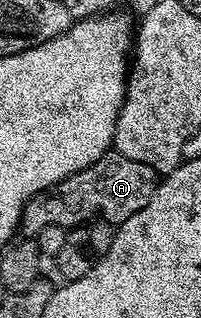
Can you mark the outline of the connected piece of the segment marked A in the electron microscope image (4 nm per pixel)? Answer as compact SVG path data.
M106 154L90 168L65 177L48 195L41 194L30 200L23 209L23 220L26 225L29 223L33 234L48 224L72 230L94 218L120 222L134 216L153 197L154 191L155 173L152 168L120 154Z

